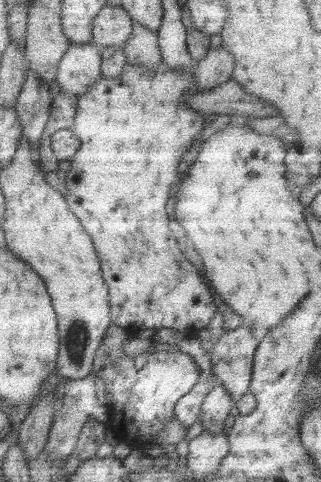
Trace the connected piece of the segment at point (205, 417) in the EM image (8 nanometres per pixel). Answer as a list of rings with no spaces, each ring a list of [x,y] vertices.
[[[216,382],[201,403],[198,420],[202,430],[211,434],[224,432],[223,420],[233,405],[229,393]]]

